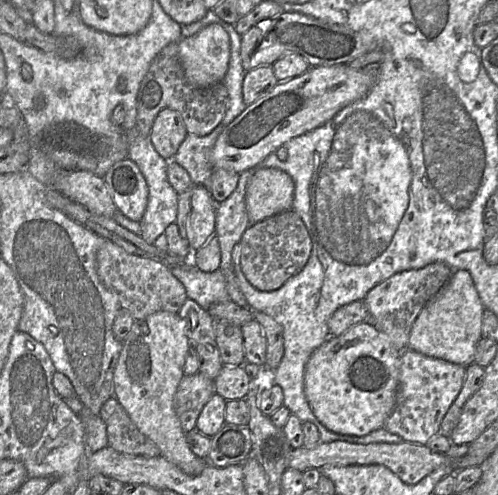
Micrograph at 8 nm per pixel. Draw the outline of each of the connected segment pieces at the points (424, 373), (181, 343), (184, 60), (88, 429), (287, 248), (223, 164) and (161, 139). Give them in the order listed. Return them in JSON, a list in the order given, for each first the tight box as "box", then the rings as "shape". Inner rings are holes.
[{"box":[383,348,465,445],"shape":[[[409,348],[404,349],[401,351],[399,359],[396,403],[383,428],[400,436],[405,442],[426,445],[432,436],[440,433],[440,423],[460,392],[465,376],[465,366],[429,357]]]},{"box":[113,311,207,476],"shape":[[[159,311],[135,323],[123,341],[117,364],[113,373],[114,397],[124,408],[138,430],[150,439],[161,451],[161,456],[172,462],[190,476],[199,475],[207,465],[206,459],[196,456],[190,449],[186,434],[174,409],[174,396],[180,380],[184,376],[184,364],[190,340],[186,325],[177,313]]]},{"box":[179,24,230,89],"shape":[[[209,24],[193,36],[179,41],[179,57],[188,82],[205,89],[223,82],[230,59],[230,36],[219,24]]]},{"box":[62,397,108,452],"shape":[[[77,397],[62,398],[64,403],[77,414],[84,426],[85,446],[96,452],[108,445],[107,426],[99,415],[92,414]]]},{"box":[240,210,312,291],"shape":[[[294,210],[275,214],[255,224],[243,233],[240,266],[248,282],[261,291],[280,288],[286,280],[296,275],[307,263],[312,241],[301,217]]]},{"box":[211,64,376,173],"shape":[[[349,64],[310,67],[305,73],[287,79],[259,98],[226,126],[217,138],[211,152],[213,168],[222,168],[236,173],[259,164],[269,154],[276,152],[285,142],[305,134],[332,119],[342,108],[365,96],[376,80],[376,72],[354,69]]]},{"box":[150,108,188,160],"shape":[[[169,108],[156,116],[150,138],[156,151],[166,160],[173,160],[180,145],[188,135],[182,115]]]}]

